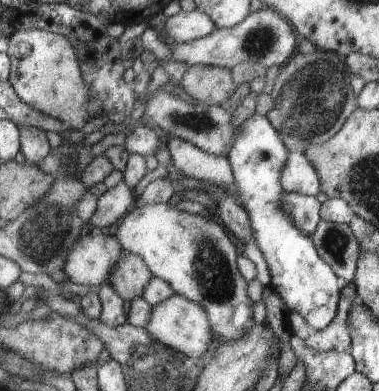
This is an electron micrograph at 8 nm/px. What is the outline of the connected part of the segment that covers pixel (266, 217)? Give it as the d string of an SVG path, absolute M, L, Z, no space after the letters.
M252 115L241 125L236 143L227 157L239 186L239 201L249 212L254 227L255 243L268 265L271 275L269 286L282 299L288 312L300 313L315 331L321 331L327 329L337 317L343 287L348 284L348 281L337 275L337 272L320 256L311 236L303 233L282 208L282 197L287 193L282 186L282 171L287 163L289 152L290 149L268 116Z

